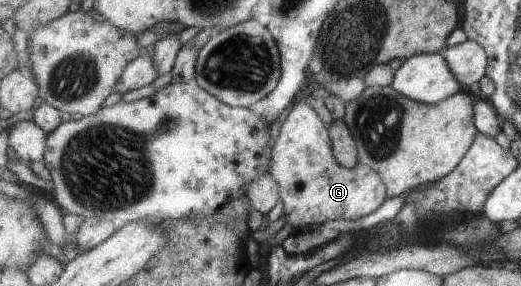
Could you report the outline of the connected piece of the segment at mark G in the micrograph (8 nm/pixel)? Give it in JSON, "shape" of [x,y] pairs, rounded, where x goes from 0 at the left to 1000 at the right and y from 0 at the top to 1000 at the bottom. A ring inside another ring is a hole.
{"shape":[[[574,360],[559,381],[543,427],[539,465],[526,524],[526,580],[520,608],[539,640],[541,699],[549,713],[553,776],[570,808],[587,790],[610,790],[631,769],[689,769],[708,748],[724,748],[724,734],[743,706],[745,650],[733,608],[710,580],[689,573],[670,587],[649,566],[641,535],[641,490],[631,437],[612,392],[587,360]]]}

